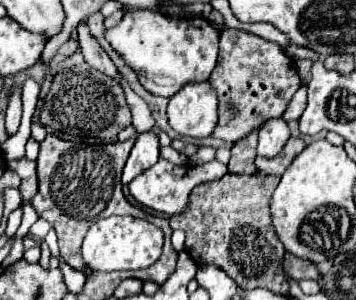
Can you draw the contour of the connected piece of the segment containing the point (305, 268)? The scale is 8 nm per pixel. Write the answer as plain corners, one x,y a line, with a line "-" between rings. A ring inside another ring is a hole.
288,253
284,257
284,269
292,279
298,279
298,281
300,279
316,279
322,283
322,277
312,261
306,261
306,259
300,259
300,257
294,257

